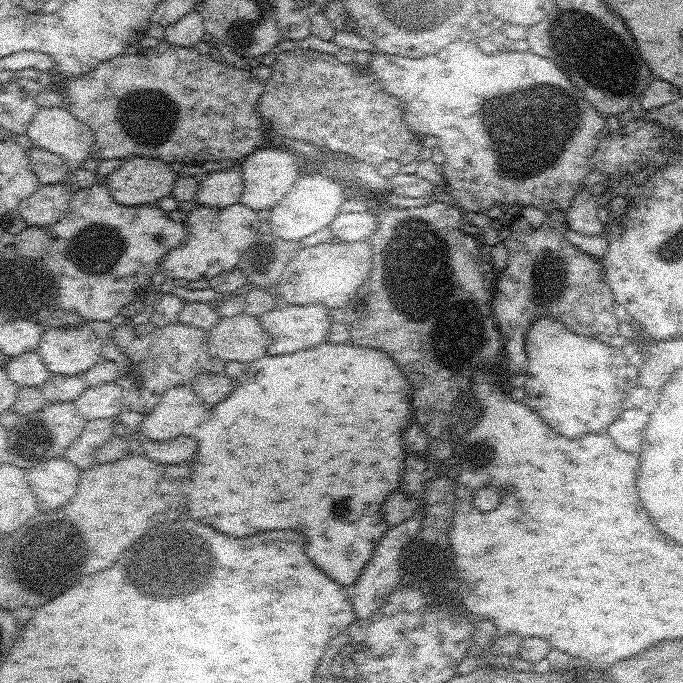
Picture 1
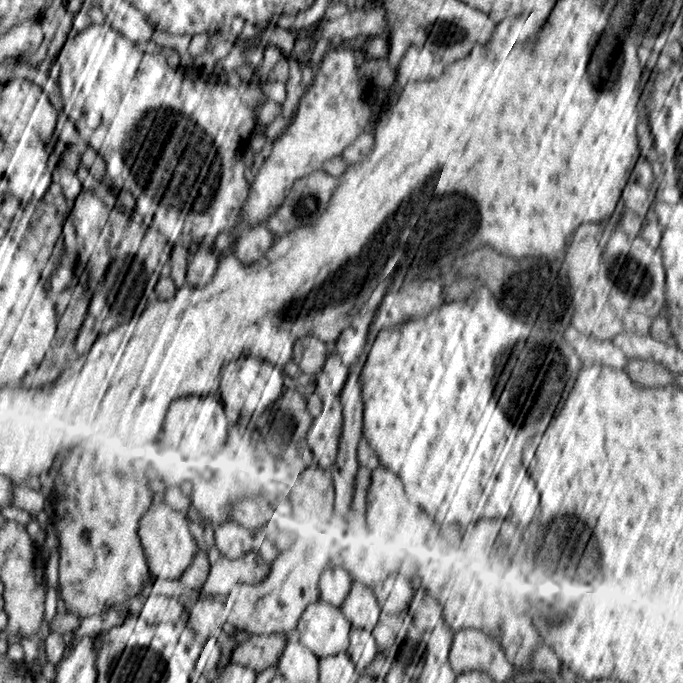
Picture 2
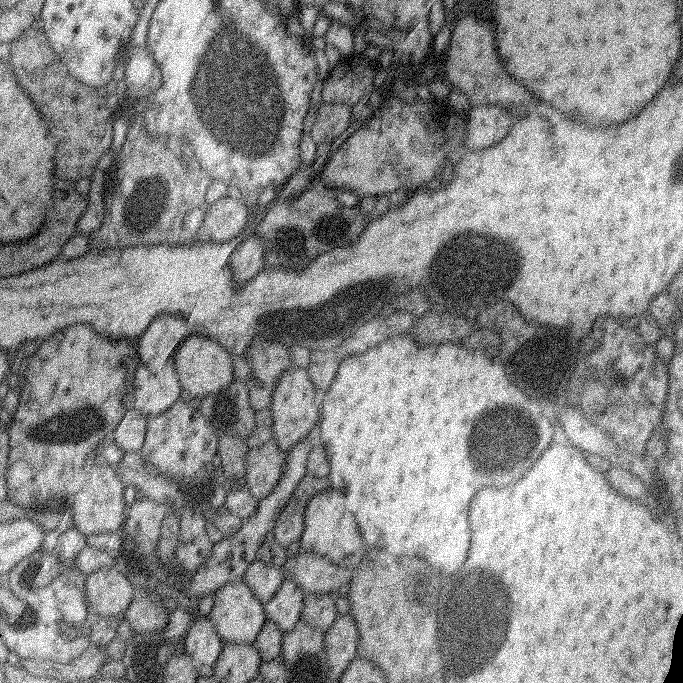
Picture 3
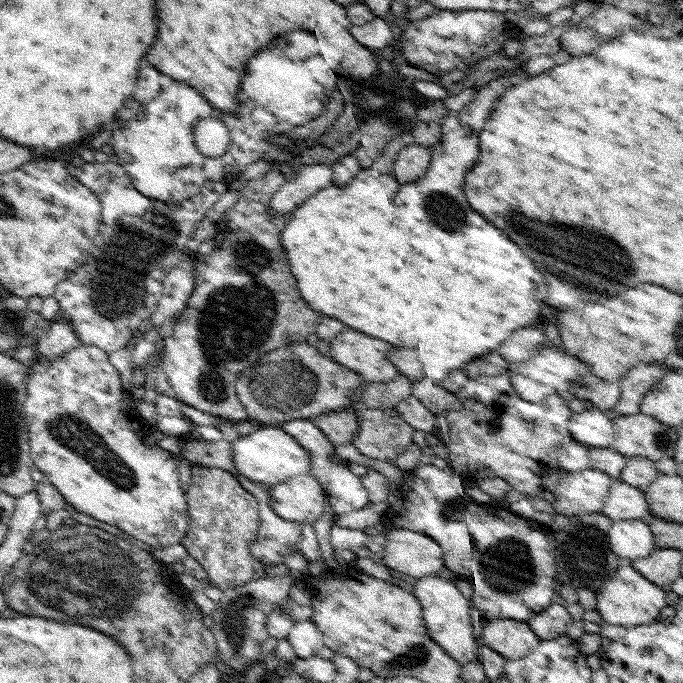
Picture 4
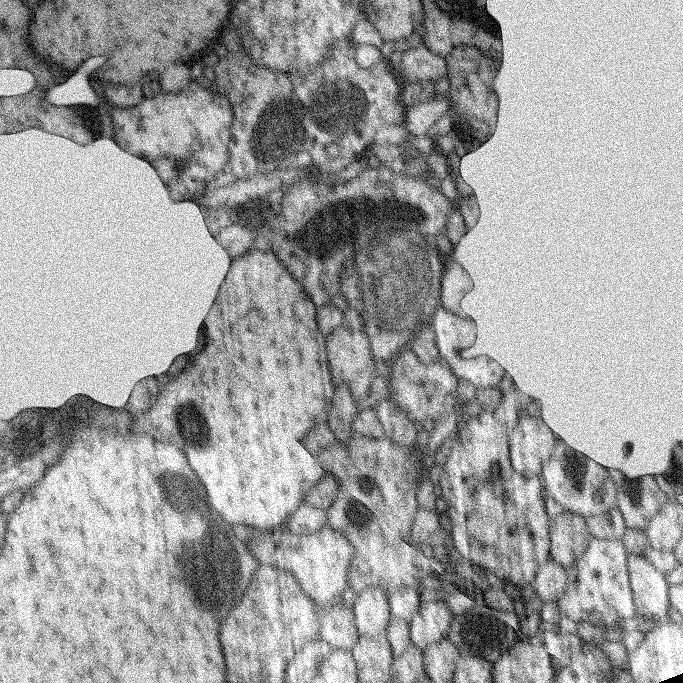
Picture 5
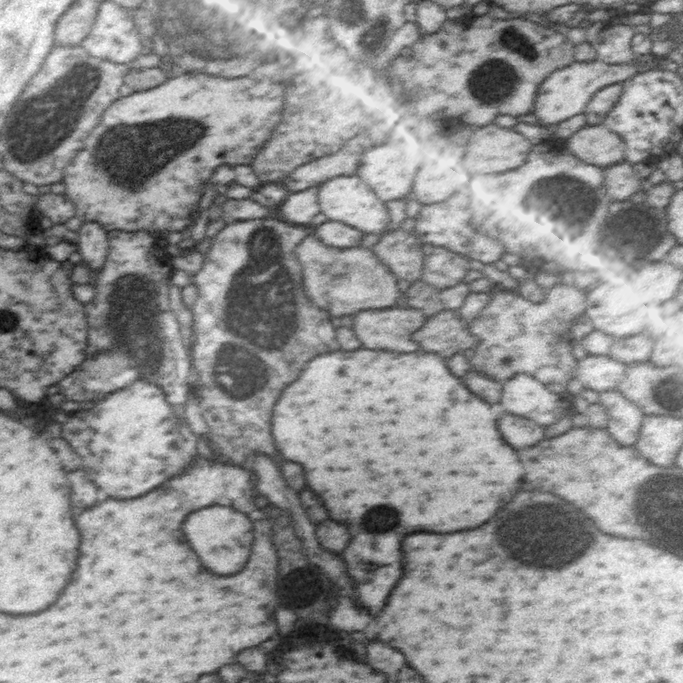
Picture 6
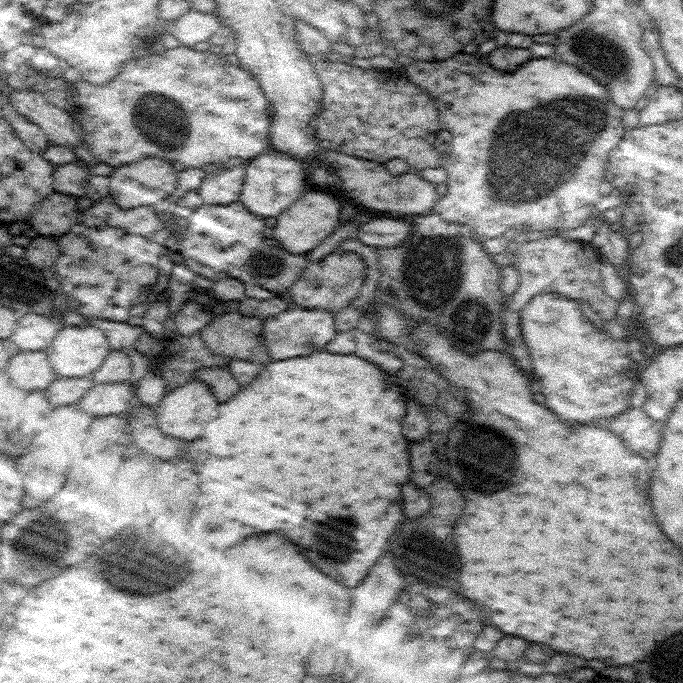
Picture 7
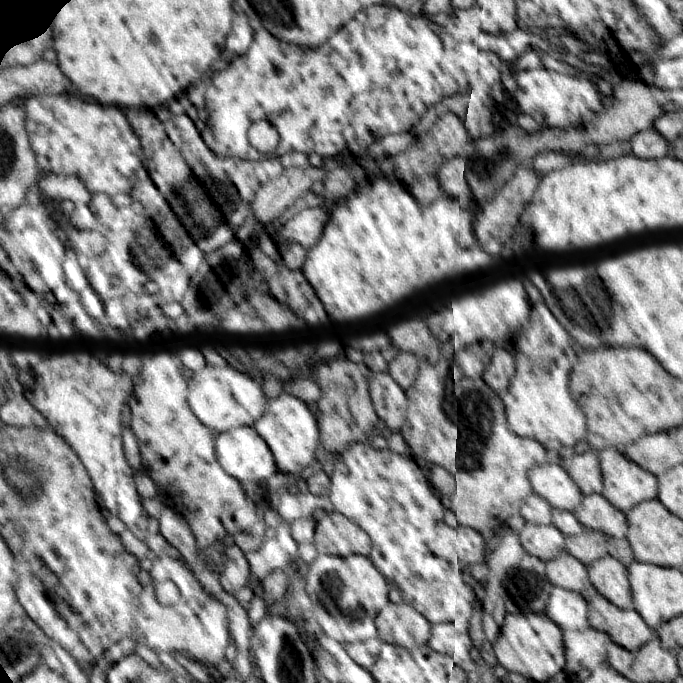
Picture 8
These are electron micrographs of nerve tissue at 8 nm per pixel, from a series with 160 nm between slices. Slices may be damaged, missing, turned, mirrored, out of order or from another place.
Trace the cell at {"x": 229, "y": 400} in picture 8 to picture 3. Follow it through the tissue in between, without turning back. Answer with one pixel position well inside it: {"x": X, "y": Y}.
{"x": 203, "y": 366}

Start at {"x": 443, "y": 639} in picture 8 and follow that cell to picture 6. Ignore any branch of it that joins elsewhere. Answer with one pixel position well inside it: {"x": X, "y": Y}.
{"x": 622, "y": 182}

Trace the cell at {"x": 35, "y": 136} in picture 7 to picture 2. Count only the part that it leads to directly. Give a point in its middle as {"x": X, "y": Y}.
{"x": 155, "y": 610}

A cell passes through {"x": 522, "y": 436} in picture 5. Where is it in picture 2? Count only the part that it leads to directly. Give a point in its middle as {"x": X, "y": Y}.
{"x": 169, "y": 549}

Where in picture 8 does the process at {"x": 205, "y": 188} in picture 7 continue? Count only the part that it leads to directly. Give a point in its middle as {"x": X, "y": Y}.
{"x": 291, "y": 432}

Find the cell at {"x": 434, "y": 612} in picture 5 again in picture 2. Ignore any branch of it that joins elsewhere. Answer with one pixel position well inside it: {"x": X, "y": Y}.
{"x": 322, "y": 628}

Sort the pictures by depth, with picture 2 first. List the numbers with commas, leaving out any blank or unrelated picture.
2, 3, 7, 1, 6, 4, 5, 8

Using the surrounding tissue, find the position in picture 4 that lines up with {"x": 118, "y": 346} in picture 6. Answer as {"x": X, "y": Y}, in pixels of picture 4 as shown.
{"x": 122, "y": 234}

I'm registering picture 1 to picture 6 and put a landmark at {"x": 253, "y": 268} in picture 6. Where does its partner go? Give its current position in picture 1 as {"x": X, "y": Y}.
{"x": 421, "y": 246}

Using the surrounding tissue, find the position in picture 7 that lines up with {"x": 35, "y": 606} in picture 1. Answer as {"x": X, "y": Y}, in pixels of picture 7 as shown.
{"x": 27, "y": 601}

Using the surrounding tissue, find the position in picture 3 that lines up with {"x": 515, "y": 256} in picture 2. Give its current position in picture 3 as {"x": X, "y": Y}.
{"x": 527, "y": 323}

